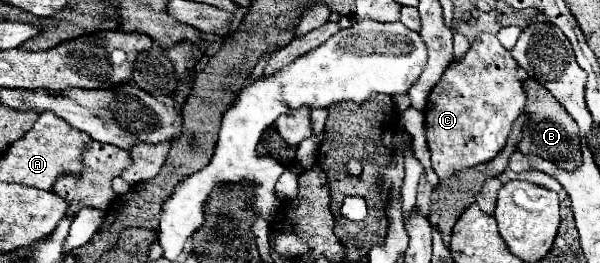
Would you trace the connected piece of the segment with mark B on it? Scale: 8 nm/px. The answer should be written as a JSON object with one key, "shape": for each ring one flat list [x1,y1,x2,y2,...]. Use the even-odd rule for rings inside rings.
{"shape":[[526,80,524,90,528,94,526,112,530,116,524,138,518,144,518,150,524,154,536,154,540,158,550,160,562,170,576,170,582,166,582,150,580,150,580,128,574,122,574,118,562,108,562,104,536,80]]}

